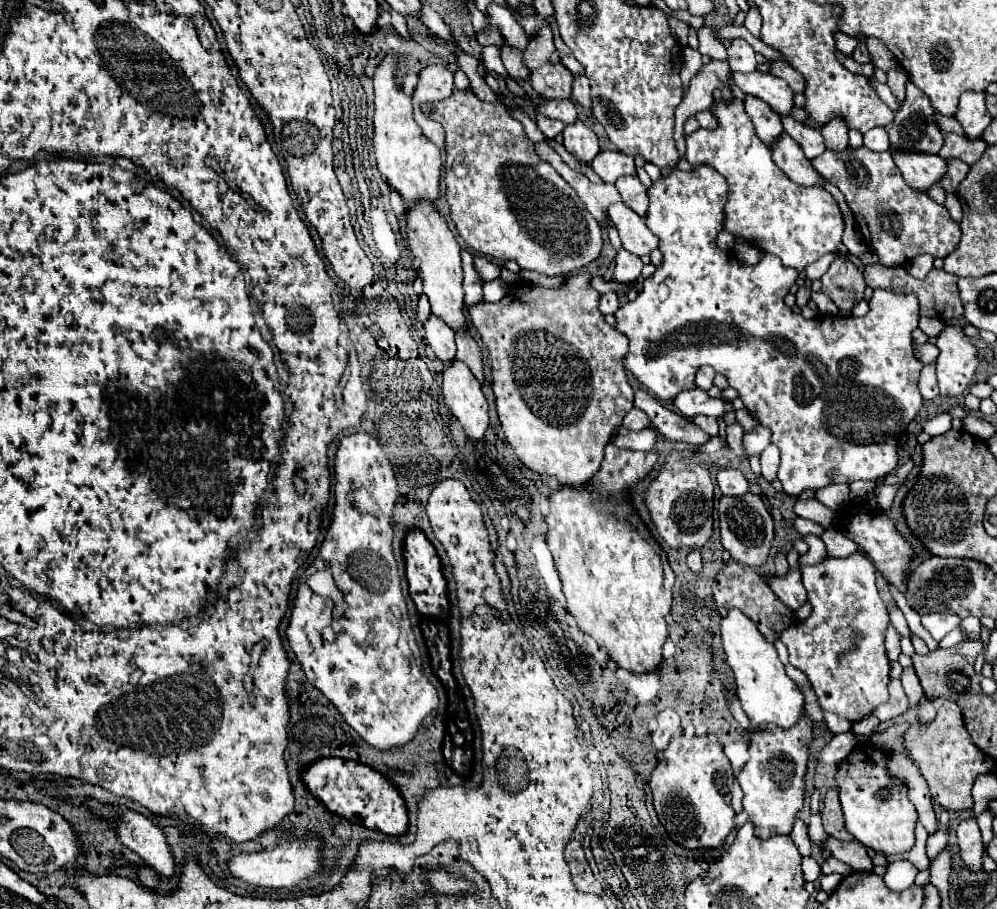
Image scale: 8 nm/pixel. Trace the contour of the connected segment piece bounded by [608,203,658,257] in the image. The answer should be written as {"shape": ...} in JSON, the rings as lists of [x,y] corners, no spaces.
{"shape":[[[614,203],[608,207],[608,215],[614,223],[614,227],[620,233],[620,241],[622,247],[628,249],[630,253],[644,257],[650,255],[656,247],[658,247],[658,239],[656,235],[646,227],[644,219],[640,215],[636,215],[630,207],[626,207],[624,203]]]}

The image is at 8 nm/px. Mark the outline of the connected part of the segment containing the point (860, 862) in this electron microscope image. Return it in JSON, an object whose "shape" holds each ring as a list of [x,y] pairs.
{"shape":[[[828,837],[826,847],[830,849],[834,859],[850,865],[854,871],[872,871],[872,861],[862,843],[846,843],[846,841]]]}

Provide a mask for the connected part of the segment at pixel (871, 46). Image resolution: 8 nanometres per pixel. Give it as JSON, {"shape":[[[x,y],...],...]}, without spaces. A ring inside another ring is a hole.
{"shape":[[[866,37],[866,47],[868,47],[868,51],[870,51],[872,63],[874,63],[878,69],[890,71],[890,69],[896,65],[896,57],[890,53],[890,49],[888,49],[880,39]]]}

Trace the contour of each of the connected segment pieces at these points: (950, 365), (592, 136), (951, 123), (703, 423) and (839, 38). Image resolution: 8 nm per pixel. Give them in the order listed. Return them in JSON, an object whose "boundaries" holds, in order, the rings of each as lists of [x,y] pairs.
{"boundaries":[[[[946,325],[938,335],[936,347],[940,355],[936,359],[936,377],[940,395],[962,395],[972,385],[974,373],[980,365],[978,347],[970,341],[960,325]]],[[[580,119],[576,123],[566,125],[564,129],[564,147],[578,159],[578,161],[592,161],[600,151],[600,141],[592,129],[588,129]]],[[[936,115],[936,123],[940,125],[940,129],[944,131],[944,133],[948,133],[948,131],[956,131],[956,133],[960,133],[966,137],[964,131],[962,131],[962,127],[960,127],[960,123],[954,119],[954,117],[944,117],[944,115]]],[[[696,415],[694,417],[694,423],[708,435],[718,435],[718,421],[714,417],[708,417],[708,415]]],[[[836,31],[836,33],[834,33],[834,39],[836,39],[836,47],[838,47],[842,53],[850,53],[850,51],[854,51],[854,47],[858,45],[858,39],[856,39],[856,37],[850,37],[850,35],[842,33],[842,31]]]]}

